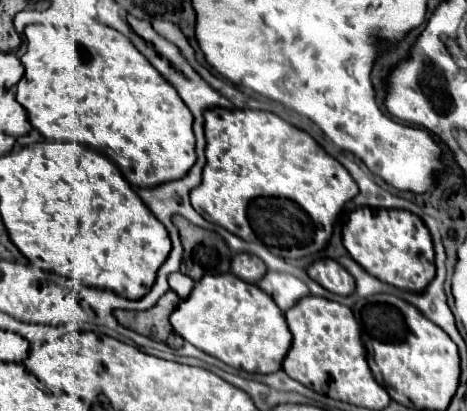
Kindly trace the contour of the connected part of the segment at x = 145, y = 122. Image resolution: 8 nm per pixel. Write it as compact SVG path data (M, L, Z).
M89 20L85 28L55 28L55 26L29 24L25 28L25 36L27 36L27 52L21 56L21 64L25 66L25 74L17 84L17 102L29 112L29 122L43 134L43 141L41 142L79 142L79 144L85 144L85 146L91 146L97 152L101 152L103 156L107 156L113 164L117 164L123 178L133 188L159 186L159 184L165 184L165 182L171 182L171 180L179 180L191 170L191 166L195 164L195 158L197 158L195 156L195 136L193 136L193 128L191 128L193 116L189 114L189 108L181 102L181 96L177 94L177 90L173 90L173 86L169 86L169 82L165 82L165 78L161 78L161 74L129 42L129 38L125 38L117 30L105 26L97 20Z

